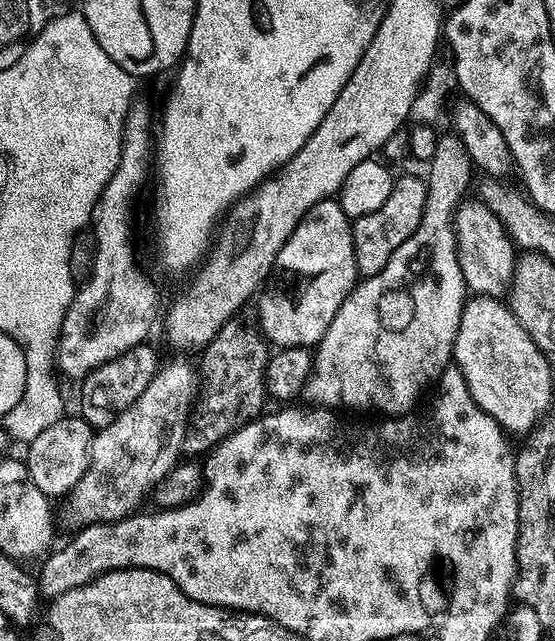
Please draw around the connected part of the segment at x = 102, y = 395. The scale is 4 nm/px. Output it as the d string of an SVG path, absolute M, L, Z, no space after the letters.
M145 342L134 346L83 377L81 384L84 385L80 388L78 412L93 429L105 428L118 413L129 408L139 398L142 390L146 390L146 386L150 386L150 382L156 377L158 371L156 352L150 345L151 343Z

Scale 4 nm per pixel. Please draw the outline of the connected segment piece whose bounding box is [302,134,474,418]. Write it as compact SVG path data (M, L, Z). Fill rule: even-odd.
M441 134L438 138L438 147L434 149L434 158L427 165L427 168L428 201L424 207L422 222L418 226L418 230L414 230L414 234L410 234L410 238L406 238L406 242L402 242L402 246L398 246L398 250L394 250L394 254L390 254L390 262L386 262L386 266L382 266L382 270L378 270L378 274L365 276L357 283L351 294L346 298L346 302L342 302L342 306L338 306L338 314L334 314L334 322L330 322L330 326L326 326L326 334L322 334L320 343L315 345L312 357L312 372L309 373L308 380L305 381L302 391L303 399L308 399L307 403L309 405L331 408L333 410L357 408L360 412L380 412L376 414L384 418L395 418L411 413L415 409L412 407L415 406L416 399L431 384L433 387L439 381L445 368L449 367L452 360L454 342L458 334L458 322L462 318L462 310L464 309L466 299L464 279L462 278L462 270L458 266L458 254L456 253L456 233L453 228L454 215L458 205L469 195L468 187L472 184L474 165L470 154L466 150L466 146L460 141L459 136L455 134L449 134L449 136Z

